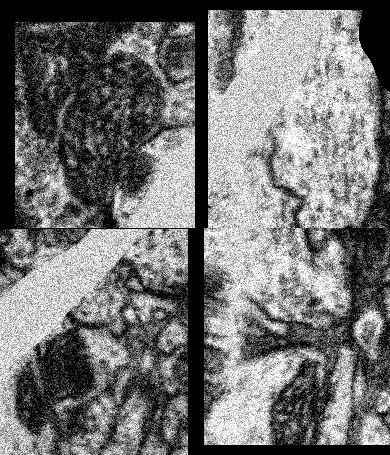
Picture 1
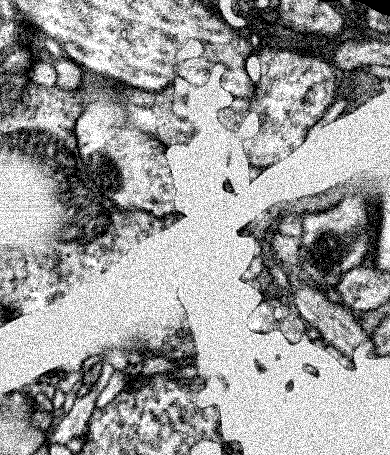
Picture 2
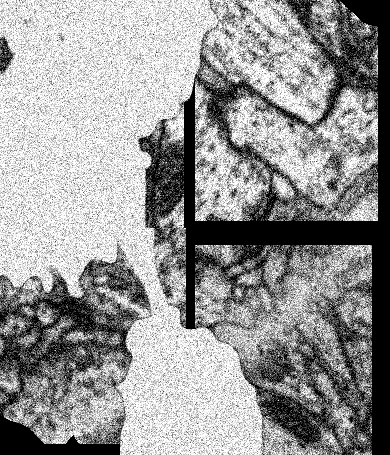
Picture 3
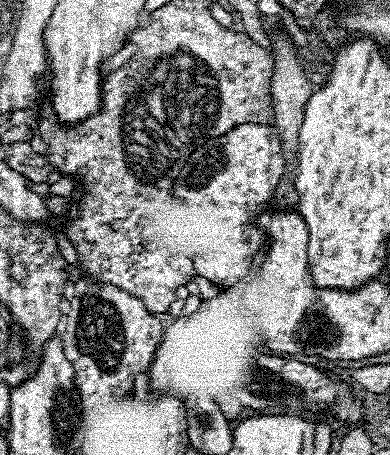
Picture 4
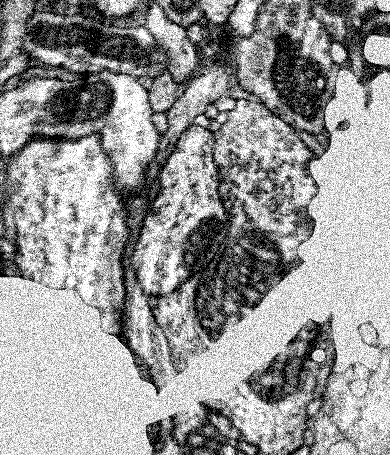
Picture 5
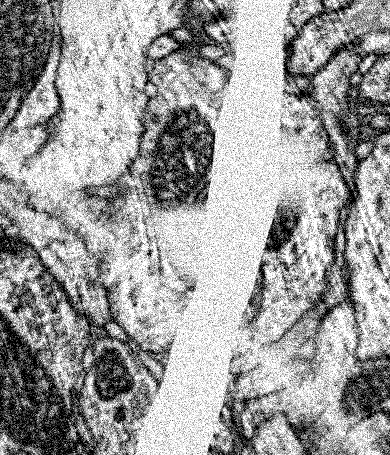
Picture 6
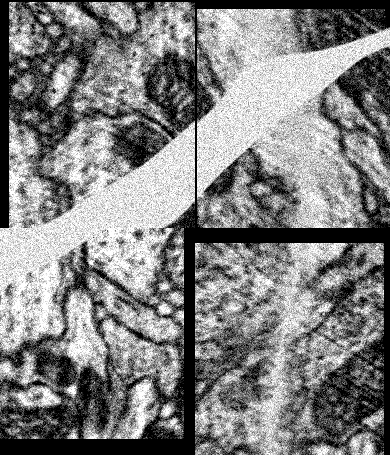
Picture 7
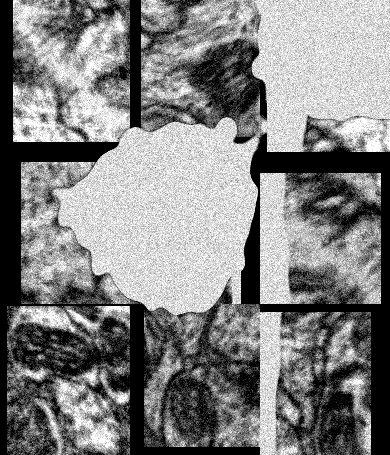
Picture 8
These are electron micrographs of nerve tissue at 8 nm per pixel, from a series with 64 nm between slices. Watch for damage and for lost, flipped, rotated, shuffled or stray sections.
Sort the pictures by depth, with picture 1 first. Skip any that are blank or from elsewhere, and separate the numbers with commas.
1, 2, 3, 4, 5, 6, 7, 8

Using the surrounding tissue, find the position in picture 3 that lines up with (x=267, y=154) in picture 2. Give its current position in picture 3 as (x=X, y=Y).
(x=304, y=177)

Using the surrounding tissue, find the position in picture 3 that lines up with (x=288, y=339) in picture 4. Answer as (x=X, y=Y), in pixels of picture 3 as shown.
(x=335, y=190)

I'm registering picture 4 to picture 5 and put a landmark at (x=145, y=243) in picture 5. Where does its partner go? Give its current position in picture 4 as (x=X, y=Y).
(x=274, y=173)

